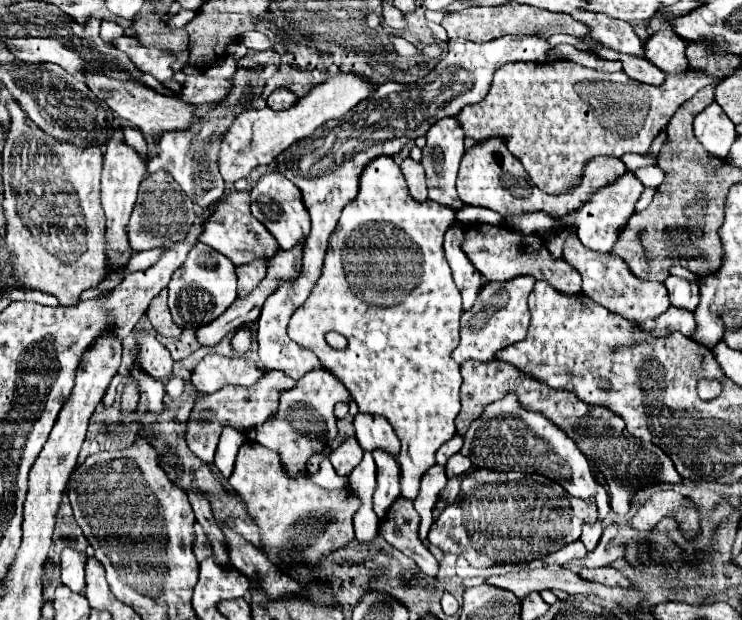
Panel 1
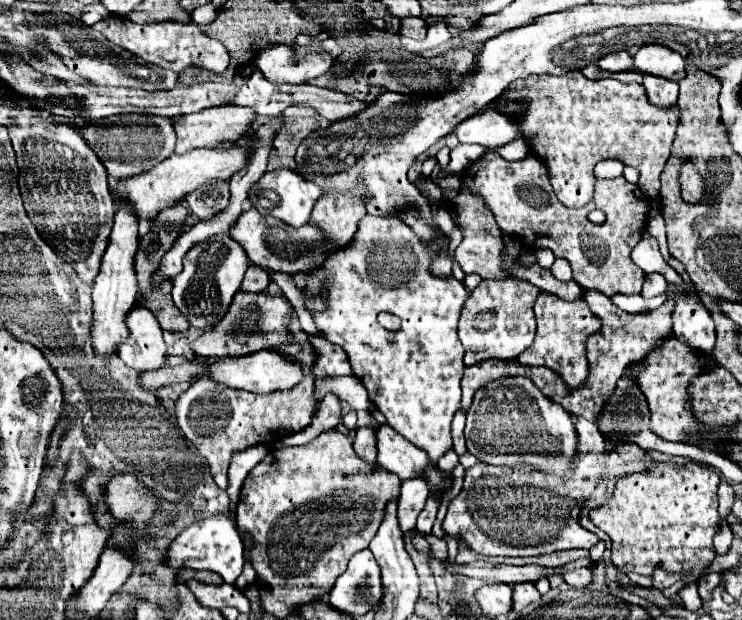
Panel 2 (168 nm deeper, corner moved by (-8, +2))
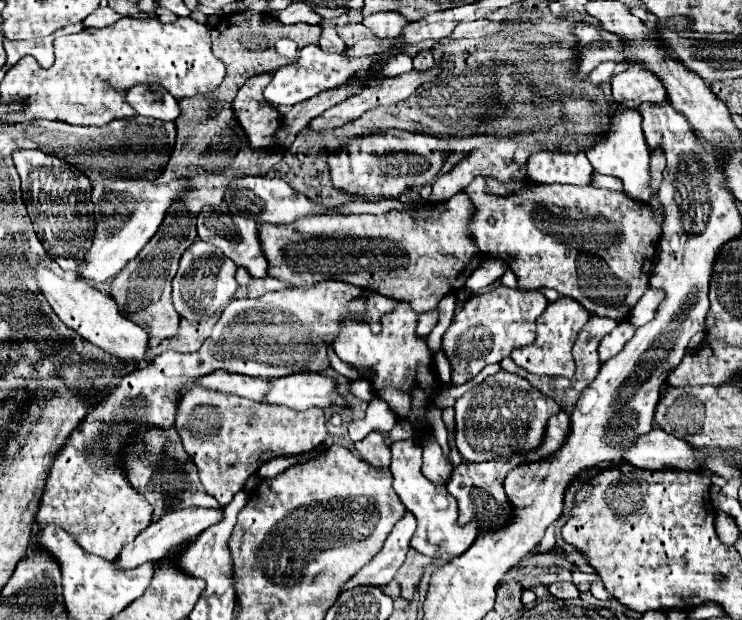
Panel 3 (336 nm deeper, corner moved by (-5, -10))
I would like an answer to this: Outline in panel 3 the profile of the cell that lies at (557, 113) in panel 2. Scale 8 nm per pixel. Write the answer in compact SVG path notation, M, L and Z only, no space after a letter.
M655 148L651 152L651 182L649 182L649 188L653 192L659 192L659 184L663 180L663 170L665 170L665 156L659 148Z

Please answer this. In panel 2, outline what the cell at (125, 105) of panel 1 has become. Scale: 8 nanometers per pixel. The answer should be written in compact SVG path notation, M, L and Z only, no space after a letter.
M234 104L214 106L214 108L206 108L202 112L196 112L196 114L180 116L180 120L174 124L174 130L178 136L174 152L184 154L194 148L216 148L226 142L236 142L242 136L246 136L246 132L250 132L256 116L258 114L252 108L242 108L242 106L234 106Z

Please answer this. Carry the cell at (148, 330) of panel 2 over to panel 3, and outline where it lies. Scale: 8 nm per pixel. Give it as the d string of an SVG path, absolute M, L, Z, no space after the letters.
M37 266L35 270L37 270L37 278L39 278L39 290L45 294L53 312L69 328L73 328L79 336L97 344L99 348L113 354L115 358L119 358L125 364L135 362L139 366L145 360L145 354L147 354L147 348L149 348L147 332L143 328L139 328L135 322L131 322L127 316L123 316L117 308L117 302L111 296L93 288L83 278L79 278L77 282L65 282L59 276L55 276L49 268Z

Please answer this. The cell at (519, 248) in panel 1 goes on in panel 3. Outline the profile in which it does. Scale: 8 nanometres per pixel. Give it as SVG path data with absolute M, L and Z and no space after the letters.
M457 192L447 202L425 204L407 212L391 210L383 216L309 216L299 224L259 226L259 242L267 260L267 274L291 288L311 288L321 282L339 280L353 286L373 286L377 292L393 296L397 300L409 300L415 312L435 310L439 300L447 292L459 292L465 288L469 274L483 264L485 254L477 248L475 238L469 234L475 206L465 192Z

